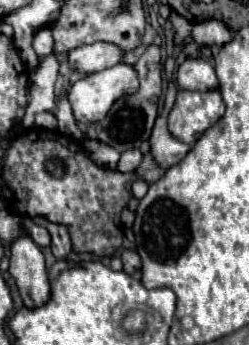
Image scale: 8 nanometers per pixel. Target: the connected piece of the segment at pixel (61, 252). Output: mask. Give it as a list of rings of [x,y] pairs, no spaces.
[[[32,218],[36,224],[40,224],[40,226],[44,226],[44,228],[48,228],[50,230],[50,234],[52,234],[52,252],[54,252],[54,256],[56,258],[66,258],[68,256],[68,252],[70,252],[70,236],[68,236],[68,232],[64,230],[64,226],[58,226],[58,224],[52,224],[52,222],[48,222],[46,218]]]

